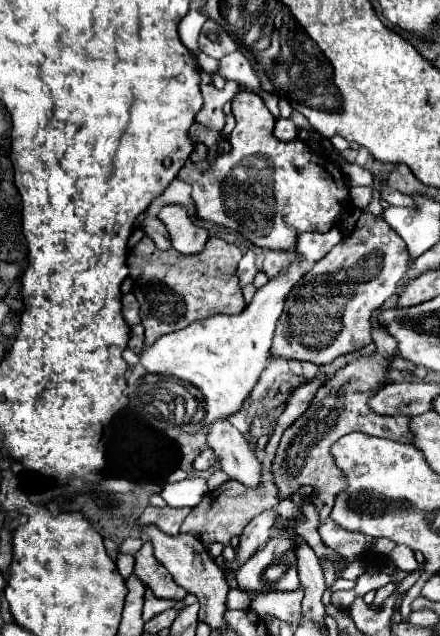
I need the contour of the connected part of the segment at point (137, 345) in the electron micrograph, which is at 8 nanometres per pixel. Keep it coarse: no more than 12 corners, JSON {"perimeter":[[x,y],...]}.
{"perimeter":[[131,327],[129,349],[141,353],[143,327]]}

